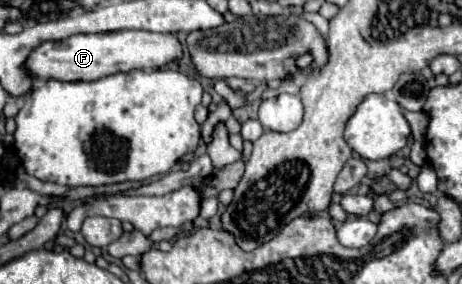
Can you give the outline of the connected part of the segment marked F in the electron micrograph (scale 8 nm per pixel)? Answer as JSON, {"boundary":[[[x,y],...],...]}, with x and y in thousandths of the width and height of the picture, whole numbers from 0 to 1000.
{"boundary":[[[264,109],[264,116],[208,116],[208,123],[160,123],[143,144],[100,144],[65,194],[56,243],[74,257],[74,278],[130,278],[130,285],[203,285],[216,271],[277,257],[290,243],[346,243],[394,201],[394,158],[372,116],[325,116],[325,109]]]}

